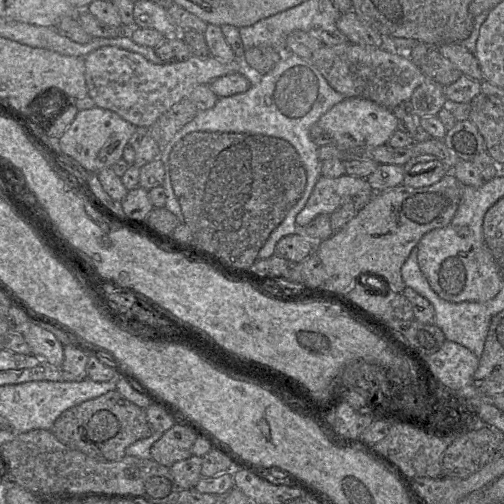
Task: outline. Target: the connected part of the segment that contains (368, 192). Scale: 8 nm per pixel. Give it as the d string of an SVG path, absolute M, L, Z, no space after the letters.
M347 174L338 178L320 176L306 205L296 216L296 224L303 227L318 215L331 215L345 204L353 204L361 210L374 194L364 178Z

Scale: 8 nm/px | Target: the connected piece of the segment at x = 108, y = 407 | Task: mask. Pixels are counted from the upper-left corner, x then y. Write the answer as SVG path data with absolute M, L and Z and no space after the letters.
M117 390L89 399L62 412L50 431L64 445L102 462L119 461L127 447L154 433L145 409L126 399Z

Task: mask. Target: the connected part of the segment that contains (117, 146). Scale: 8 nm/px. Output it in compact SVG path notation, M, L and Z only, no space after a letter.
M95 106L77 112L59 138L59 143L62 151L75 159L87 172L97 173L104 168L110 168L122 158L124 147L135 134L136 128L113 111Z

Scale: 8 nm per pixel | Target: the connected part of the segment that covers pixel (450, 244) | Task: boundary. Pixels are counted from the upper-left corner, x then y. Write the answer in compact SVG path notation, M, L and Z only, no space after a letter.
M448 225L425 234L417 244L418 265L430 287L440 298L460 303L486 302L502 287L502 277L483 240L476 239L467 227Z

